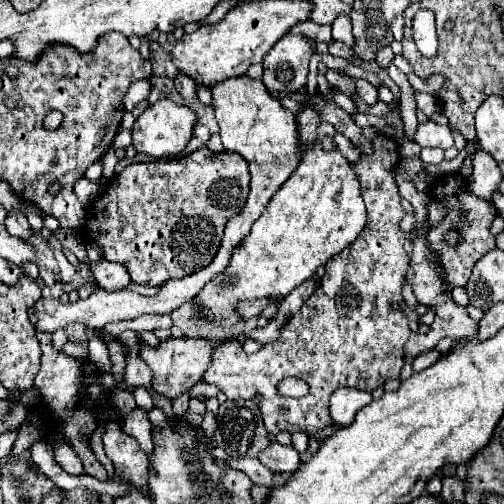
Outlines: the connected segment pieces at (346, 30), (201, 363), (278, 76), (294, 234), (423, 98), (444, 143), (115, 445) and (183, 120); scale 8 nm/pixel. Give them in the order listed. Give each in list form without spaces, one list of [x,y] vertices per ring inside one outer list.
[[[340,13],[340,15],[334,19],[334,23],[332,23],[332,37],[334,37],[336,41],[342,41],[342,43],[350,45],[350,47],[356,45],[355,39],[352,37],[352,31],[350,31],[350,17],[348,17],[348,15]]]
[[[170,337],[166,341],[160,341],[158,347],[150,347],[148,343],[142,341],[138,355],[152,369],[152,387],[158,393],[166,395],[168,399],[174,399],[180,393],[186,393],[194,383],[202,381],[202,373],[208,367],[212,349],[216,345],[218,345],[216,341],[208,343],[206,339],[184,339],[184,337],[176,339],[176,337]]]
[[[284,35],[264,57],[262,83],[274,93],[294,93],[306,85],[312,49],[300,35]]]
[[[320,143],[306,149],[292,177],[280,187],[268,209],[252,225],[248,237],[236,245],[222,275],[212,277],[194,297],[192,323],[216,323],[234,327],[242,319],[236,305],[260,297],[286,297],[292,289],[310,279],[318,267],[350,245],[366,223],[366,207],[360,197],[360,183],[348,159],[338,151],[322,151]]]
[[[414,91],[414,99],[416,99],[416,105],[420,111],[424,111],[428,117],[438,109],[438,103],[436,103],[436,97],[428,95],[428,93],[418,93]]]
[[[428,121],[424,125],[418,125],[416,143],[420,147],[440,147],[440,149],[448,149],[448,147],[454,145],[454,139],[450,135],[450,127],[448,125],[438,125],[434,121]]]
[[[108,421],[102,443],[108,459],[114,463],[114,479],[144,487],[148,481],[148,457],[138,441],[122,433],[118,421]]]
[[[160,99],[150,105],[132,127],[132,147],[138,153],[144,153],[154,159],[170,159],[178,155],[192,137],[192,127],[196,125],[196,115],[184,105],[178,105],[170,99]]]

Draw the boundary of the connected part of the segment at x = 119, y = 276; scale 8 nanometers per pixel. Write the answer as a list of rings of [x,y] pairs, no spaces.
[[[102,259],[96,265],[90,263],[90,267],[92,267],[92,273],[94,273],[98,285],[102,289],[106,289],[106,291],[122,291],[132,283],[130,273],[122,263],[114,263],[114,261]]]

